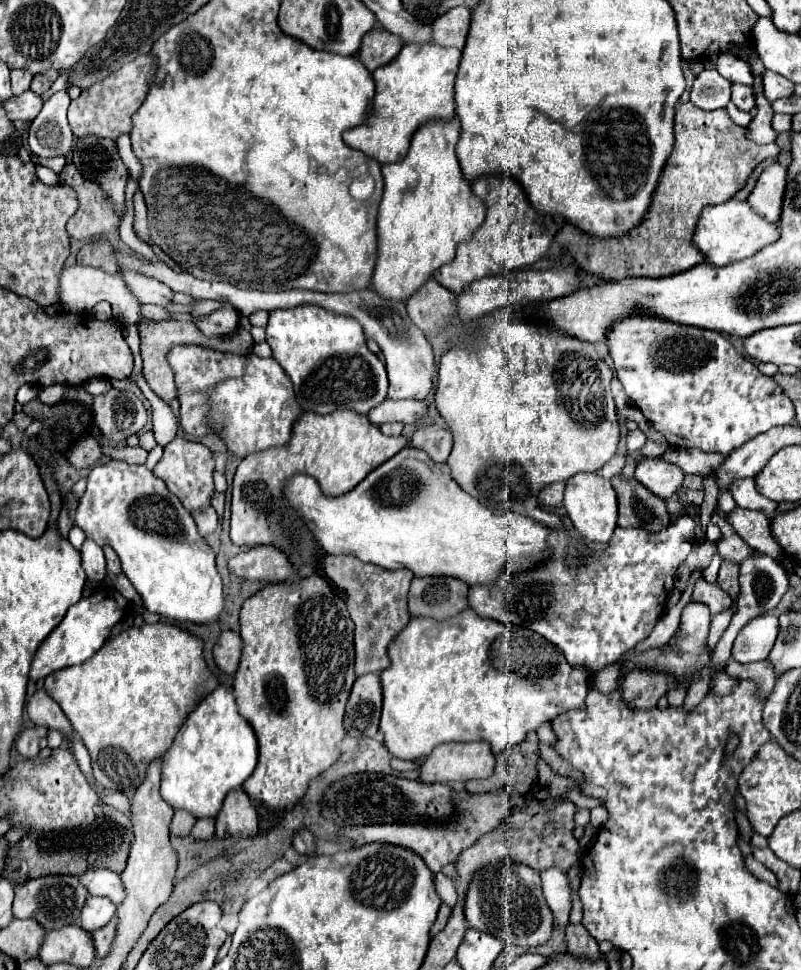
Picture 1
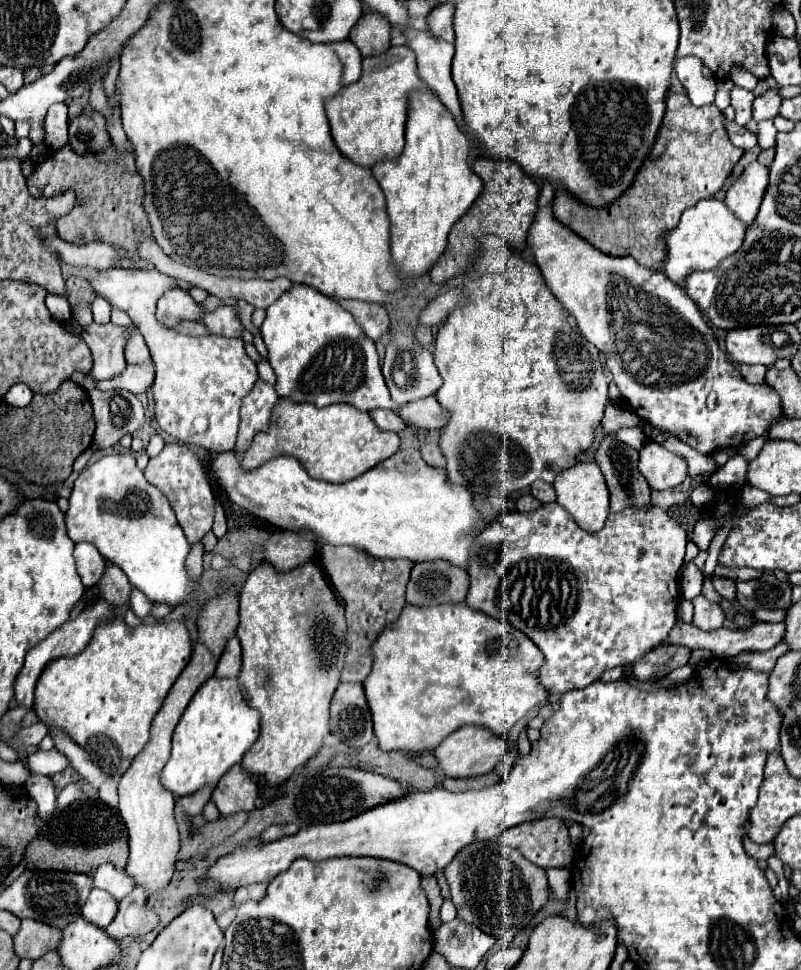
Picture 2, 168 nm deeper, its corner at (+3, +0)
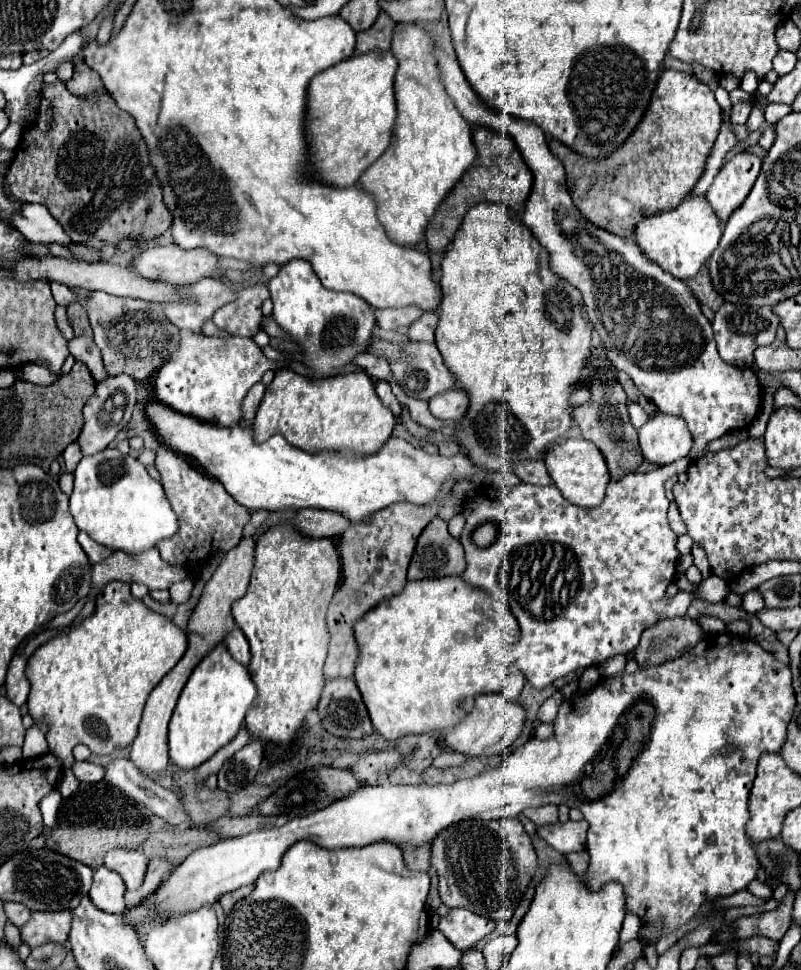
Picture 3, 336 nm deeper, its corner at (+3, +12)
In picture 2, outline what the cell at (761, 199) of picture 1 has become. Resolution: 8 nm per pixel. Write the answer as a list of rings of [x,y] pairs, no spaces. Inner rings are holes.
[[[751,162],[743,174],[735,180],[735,184],[727,190],[725,204],[745,222],[753,224],[757,218],[757,208],[761,206],[761,196],[765,196],[765,188],[769,186],[769,168]]]

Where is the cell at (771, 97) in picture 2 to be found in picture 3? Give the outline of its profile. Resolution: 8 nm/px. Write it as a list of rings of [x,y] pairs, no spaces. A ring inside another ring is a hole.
[[[757,98],[755,102],[753,102],[753,112],[751,112],[751,116],[749,116],[749,120],[747,120],[747,132],[755,132],[763,122],[765,122],[765,118],[763,118],[763,106],[767,106],[767,100],[765,98]]]

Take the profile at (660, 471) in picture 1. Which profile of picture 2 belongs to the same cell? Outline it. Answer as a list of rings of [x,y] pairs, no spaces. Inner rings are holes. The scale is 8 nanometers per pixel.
[[[647,442],[639,450],[639,472],[653,490],[679,486],[687,476],[687,462],[657,442]]]

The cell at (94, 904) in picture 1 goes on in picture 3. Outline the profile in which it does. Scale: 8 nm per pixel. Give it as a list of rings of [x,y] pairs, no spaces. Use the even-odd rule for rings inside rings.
[[[105,866],[97,868],[93,876],[93,886],[89,890],[91,902],[107,914],[123,914],[125,910],[123,896],[125,896],[125,882],[121,880],[121,876]]]

